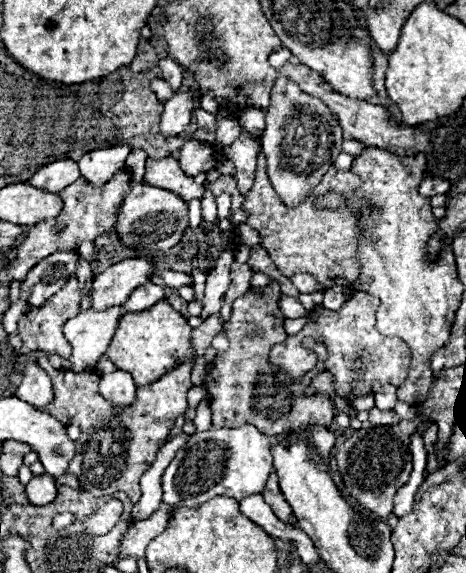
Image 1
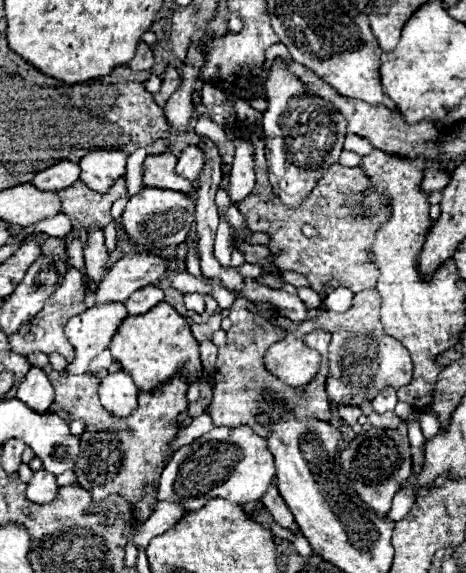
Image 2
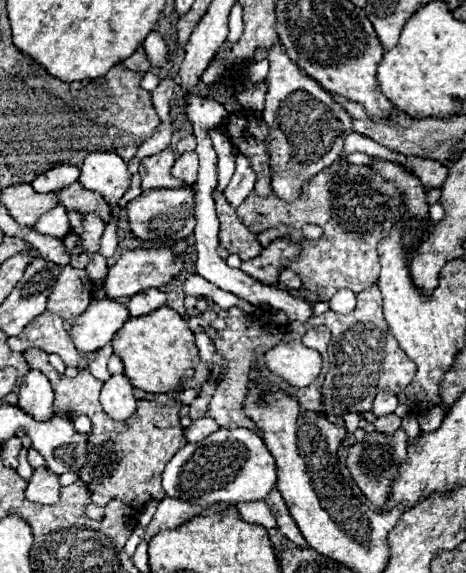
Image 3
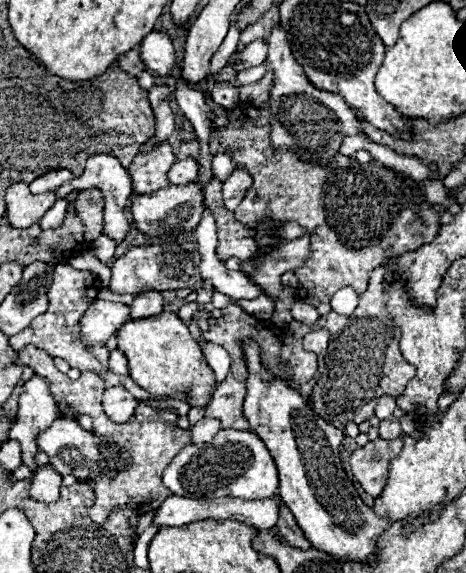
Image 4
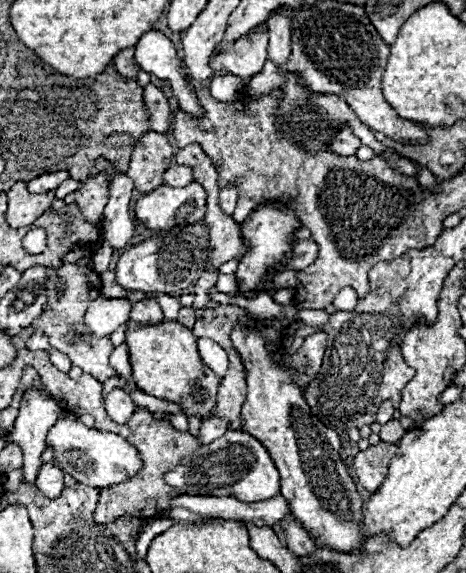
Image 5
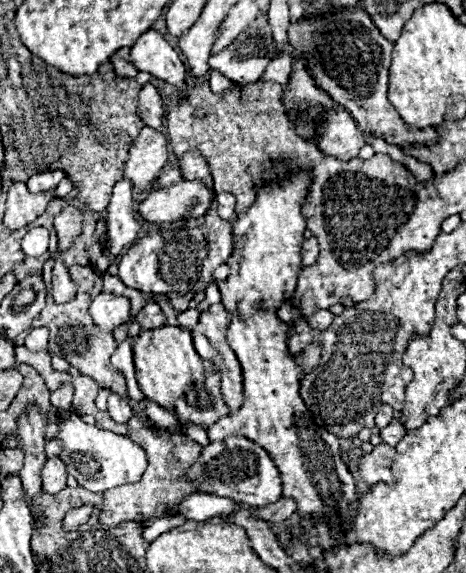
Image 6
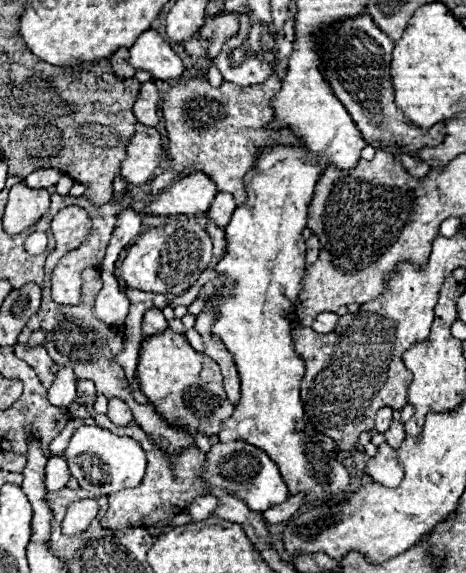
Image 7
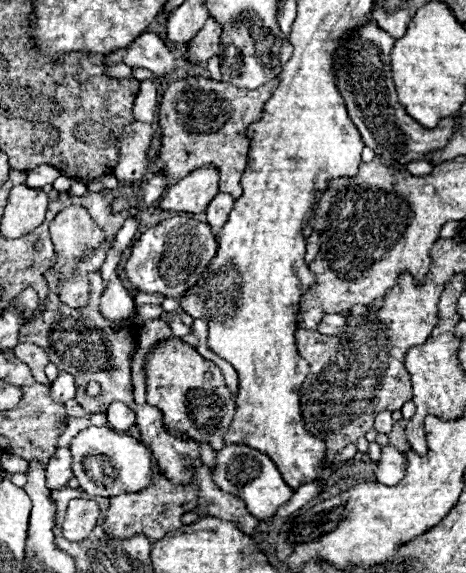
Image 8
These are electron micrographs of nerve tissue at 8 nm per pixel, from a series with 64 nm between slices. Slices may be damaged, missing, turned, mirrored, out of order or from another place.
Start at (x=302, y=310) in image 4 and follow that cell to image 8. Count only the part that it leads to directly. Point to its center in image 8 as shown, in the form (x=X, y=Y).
(x=332, y=324)

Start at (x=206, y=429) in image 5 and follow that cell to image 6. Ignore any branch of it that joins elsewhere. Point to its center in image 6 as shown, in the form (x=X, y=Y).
(x=268, y=240)

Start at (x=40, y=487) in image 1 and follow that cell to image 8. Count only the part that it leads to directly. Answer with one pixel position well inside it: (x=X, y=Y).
(x=59, y=471)

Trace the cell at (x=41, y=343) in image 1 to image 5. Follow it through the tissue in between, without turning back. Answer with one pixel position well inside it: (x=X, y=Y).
(x=64, y=322)

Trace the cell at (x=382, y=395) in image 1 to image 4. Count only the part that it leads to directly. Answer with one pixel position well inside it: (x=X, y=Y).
(x=386, y=407)

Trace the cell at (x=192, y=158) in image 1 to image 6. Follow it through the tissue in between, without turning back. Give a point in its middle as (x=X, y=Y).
(x=169, y=177)

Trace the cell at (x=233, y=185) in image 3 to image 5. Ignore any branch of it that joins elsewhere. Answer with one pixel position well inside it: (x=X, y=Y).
(x=229, y=197)

